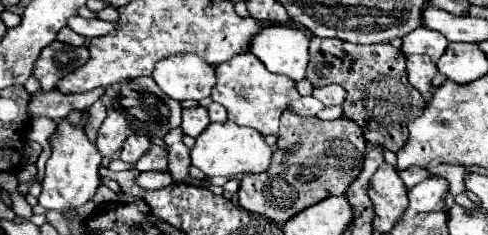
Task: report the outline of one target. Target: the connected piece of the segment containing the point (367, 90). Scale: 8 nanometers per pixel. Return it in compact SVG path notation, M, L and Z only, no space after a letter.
M315 36L315 38L311 38L309 54L311 54L311 58L309 58L309 68L307 68L307 78L311 80L311 84L315 88L327 86L327 84L341 84L347 90L347 100L343 104L345 118L351 118L353 122L357 122L363 128L363 134L365 134L367 142L383 144L387 150L397 154L407 144L407 138L409 138L409 128L405 124L419 118L421 112L427 106L421 92L415 90L407 80L403 52L393 48L391 44L359 46L359 44L349 44L349 42L337 40L337 38L319 38L319 36Z

